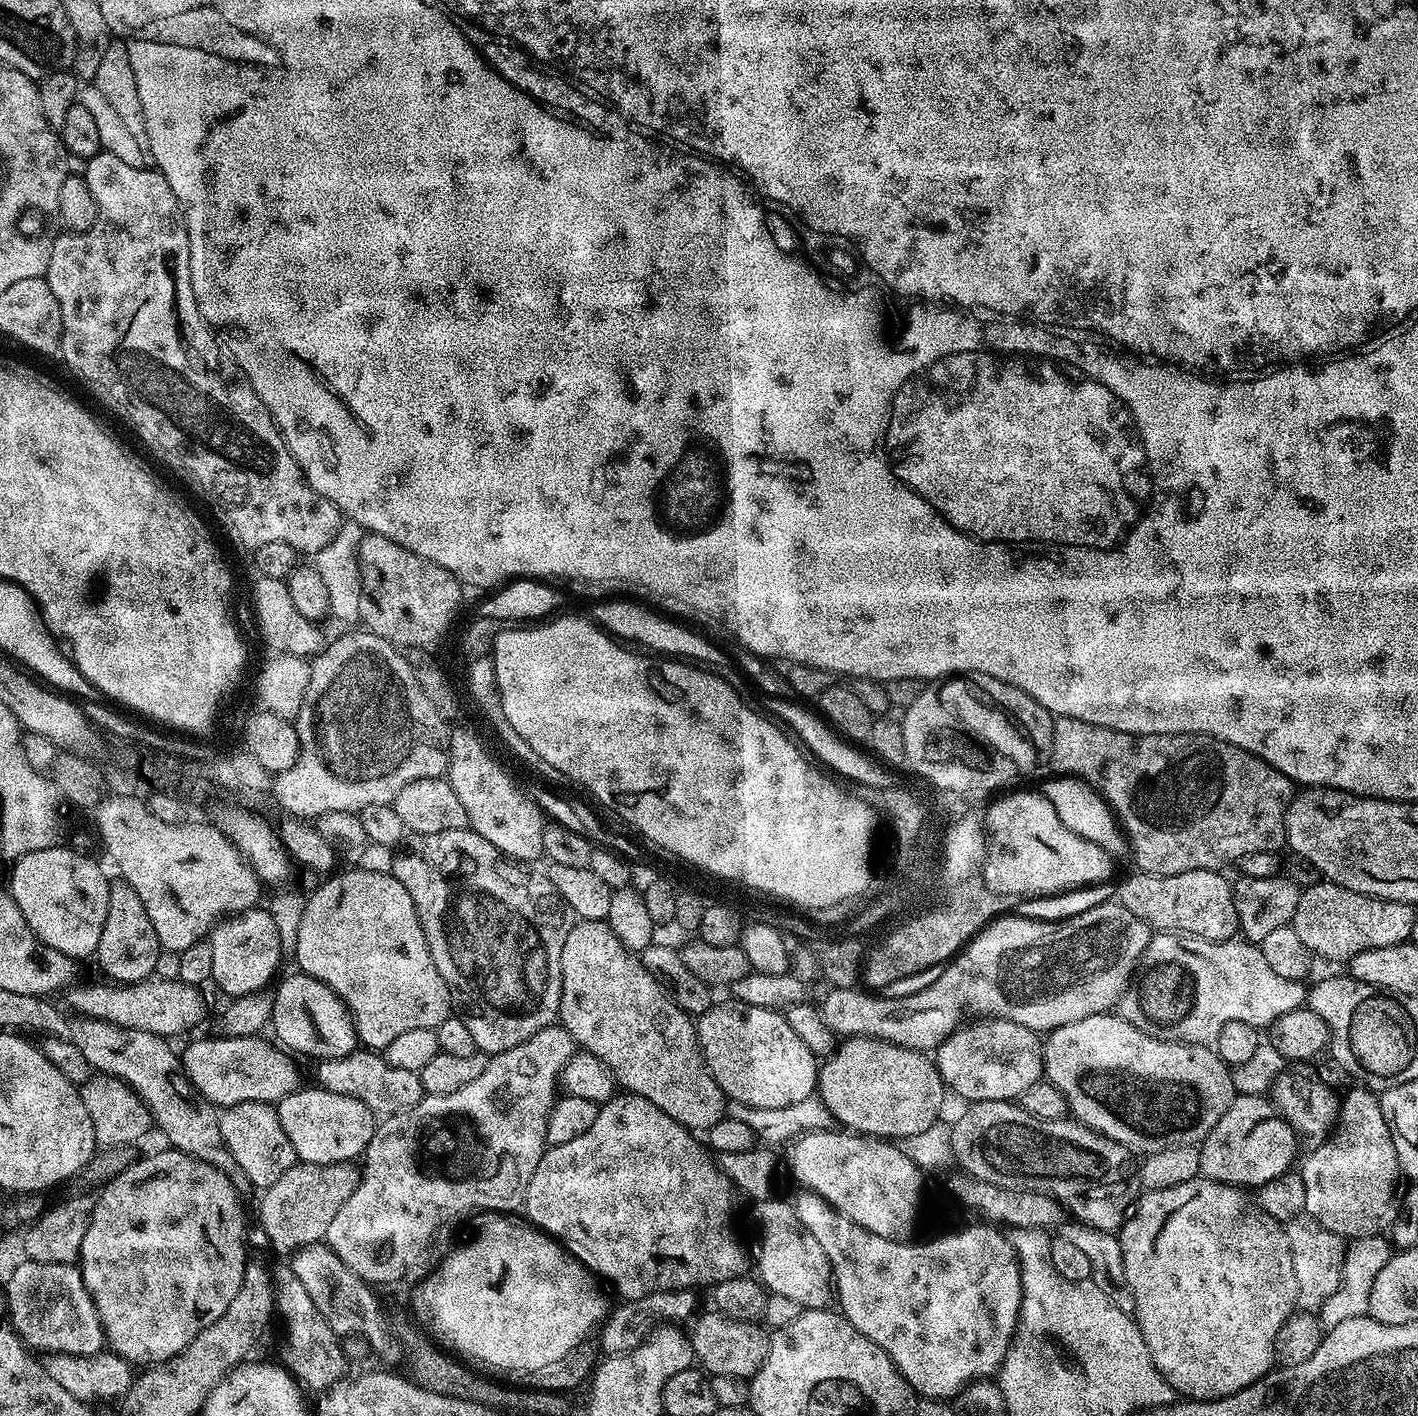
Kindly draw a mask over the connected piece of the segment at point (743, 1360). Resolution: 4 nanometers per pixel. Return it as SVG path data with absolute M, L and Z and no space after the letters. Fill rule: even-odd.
M709 1310L705 1316L699 1316L695 1317L691 1325L692 1332L690 1331L692 1350L699 1367L712 1376L730 1374L743 1380L755 1376L756 1371L766 1362L769 1333L759 1323L738 1322L715 1310Z

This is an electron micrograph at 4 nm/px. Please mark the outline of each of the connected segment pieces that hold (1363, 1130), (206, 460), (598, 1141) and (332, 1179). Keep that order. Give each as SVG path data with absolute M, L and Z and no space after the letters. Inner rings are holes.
M1367 1086L1355 1087L1342 1096L1340 1114L1327 1137L1298 1168L1306 1185L1305 1213L1339 1236L1345 1235L1344 1224L1391 1225L1398 1208L1396 1179L1402 1176L1377 1093Z
M103 150L88 160L83 177L86 186L90 186L90 194L94 194L94 202L98 202L98 218L92 228L68 230L63 233L65 236L51 241L52 253L46 277L50 290L54 290L54 298L58 298L58 310L62 310L64 329L60 335L59 355L64 356L74 375L81 376L140 435L141 442L158 459L165 460L174 471L181 472L194 487L200 488L201 494L208 499L213 514L220 519L221 526L228 531L228 536L234 543L241 544L248 550L255 550L265 542L290 542L290 546L294 546L298 554L320 552L322 546L326 546L326 542L330 542L330 538L334 538L334 534L338 534L340 529L342 517L338 506L322 498L322 494L318 494L318 490L310 486L303 470L290 454L284 437L280 435L280 429L272 421L270 410L266 410L262 398L254 394L254 386L250 386L246 374L236 365L235 360L226 358L214 329L202 318L198 302L194 298L194 286L190 282L188 230L174 190L170 190L170 182L166 182L164 175L157 172L155 167L126 166L126 162L121 162L119 158L114 158L114 154Z
M617 1094L611 1100L599 1105L598 1118L594 1118L590 1130L584 1131L580 1137L573 1138L570 1142L553 1144L545 1151L542 1162L538 1162L538 1170L534 1170L534 1178L530 1178L530 1186L524 1195L523 1211L528 1211L527 1219L535 1227L563 1244L589 1272L600 1278L605 1276L621 1292L624 1300L646 1298L646 1294L655 1292L677 1292L679 1288L696 1290L699 1289L699 1284L715 1286L730 1278L738 1278L749 1271L750 1256L745 1245L744 1248L740 1245L740 1240L732 1229L734 1189L728 1177L716 1167L716 1161L710 1155L709 1149L701 1141L700 1145L696 1140L699 1139L687 1128L674 1122L670 1114L658 1110L654 1102L641 1096Z
M297 1162L293 1168L286 1170L278 1182L274 1182L269 1188L263 1189L260 1200L260 1220L258 1226L264 1232L264 1239L276 1252L289 1252L295 1254L308 1244L318 1244L324 1240L326 1230L338 1214L338 1210L354 1194L354 1190L360 1181L361 1169L355 1163L346 1164L306 1164Z

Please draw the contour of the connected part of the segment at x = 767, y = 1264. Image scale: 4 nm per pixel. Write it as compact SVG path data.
M779 1198L770 1200L757 1200L752 1207L752 1248L750 1244L750 1256L754 1261L754 1272L761 1284L768 1289L773 1296L791 1298L798 1302L801 1309L828 1308L834 1296L832 1283L832 1267L826 1258L826 1250L818 1246L814 1234L805 1232L795 1223L784 1221L784 1204Z

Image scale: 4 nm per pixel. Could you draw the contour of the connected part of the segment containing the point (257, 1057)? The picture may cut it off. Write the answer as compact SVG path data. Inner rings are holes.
M226 1034L217 1040L196 1040L182 1048L182 1071L205 1100L223 1110L242 1102L275 1105L301 1087L296 1068L283 1051L275 1052L257 1035Z

